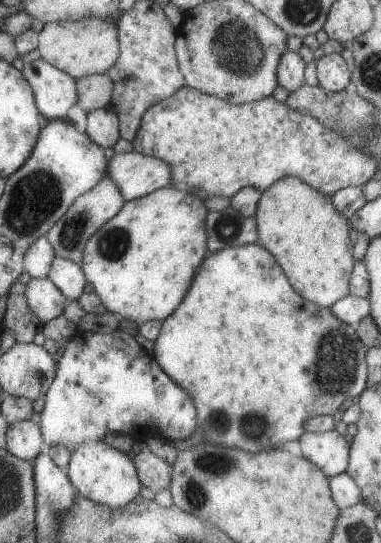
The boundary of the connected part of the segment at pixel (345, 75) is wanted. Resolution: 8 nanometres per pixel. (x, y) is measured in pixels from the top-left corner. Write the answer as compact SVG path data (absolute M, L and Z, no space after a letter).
M324 54L315 61L315 67L317 83L322 89L327 92L339 92L350 88L351 72L340 54Z

